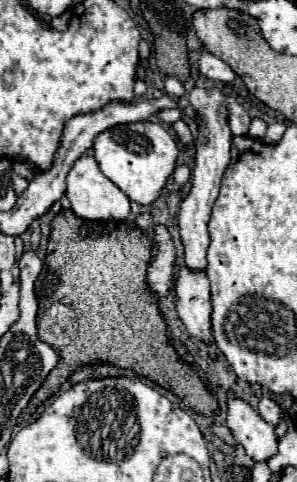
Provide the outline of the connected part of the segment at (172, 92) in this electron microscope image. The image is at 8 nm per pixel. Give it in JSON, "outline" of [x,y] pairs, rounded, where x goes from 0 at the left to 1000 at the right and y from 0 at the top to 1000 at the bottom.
{"outline":[[[562,158],[562,162],[556,162],[556,191],[562,191],[569,199],[582,199],[582,203],[603,203],[603,199],[623,191],[623,183],[616,183],[616,174],[609,174],[596,162]]]}

